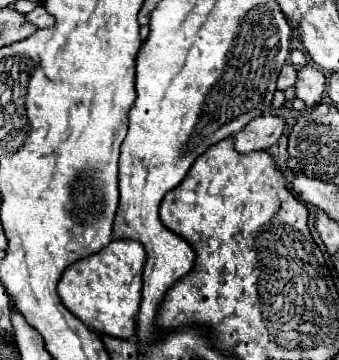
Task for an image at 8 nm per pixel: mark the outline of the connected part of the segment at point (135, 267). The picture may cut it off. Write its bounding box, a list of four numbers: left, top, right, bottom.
[57,240,145,340]

